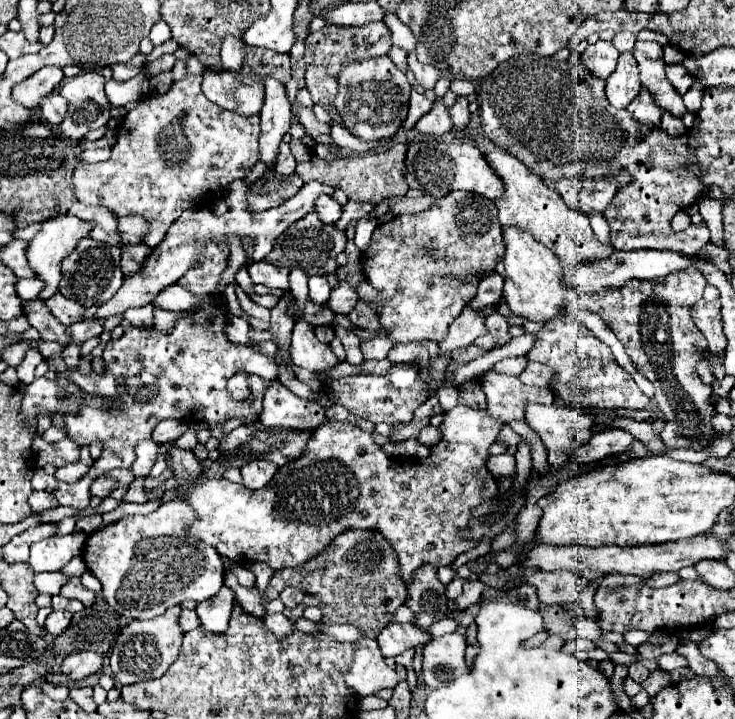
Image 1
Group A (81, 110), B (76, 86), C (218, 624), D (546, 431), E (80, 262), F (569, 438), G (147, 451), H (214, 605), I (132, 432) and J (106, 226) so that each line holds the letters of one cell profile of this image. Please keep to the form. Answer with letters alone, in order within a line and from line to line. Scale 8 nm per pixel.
A B
C H
D F
E
G
I
J

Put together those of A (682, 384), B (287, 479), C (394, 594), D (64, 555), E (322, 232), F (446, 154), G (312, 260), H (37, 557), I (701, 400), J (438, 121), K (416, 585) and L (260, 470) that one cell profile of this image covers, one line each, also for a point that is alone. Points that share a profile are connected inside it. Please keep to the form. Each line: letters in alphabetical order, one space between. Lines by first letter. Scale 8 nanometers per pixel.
A I
B
C
D H
E G
F
J
K
L

